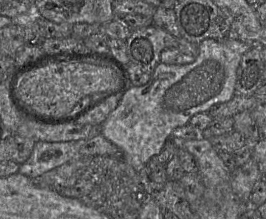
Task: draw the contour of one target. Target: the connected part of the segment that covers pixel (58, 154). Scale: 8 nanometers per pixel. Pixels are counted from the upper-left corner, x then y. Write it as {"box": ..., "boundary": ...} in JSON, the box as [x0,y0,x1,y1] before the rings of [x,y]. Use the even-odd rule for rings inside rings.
{"box":[18,141,78,180],"boundary":[[[37,141],[34,144],[31,156],[20,165],[18,172],[30,179],[37,180],[44,173],[78,158],[76,141]]]}

